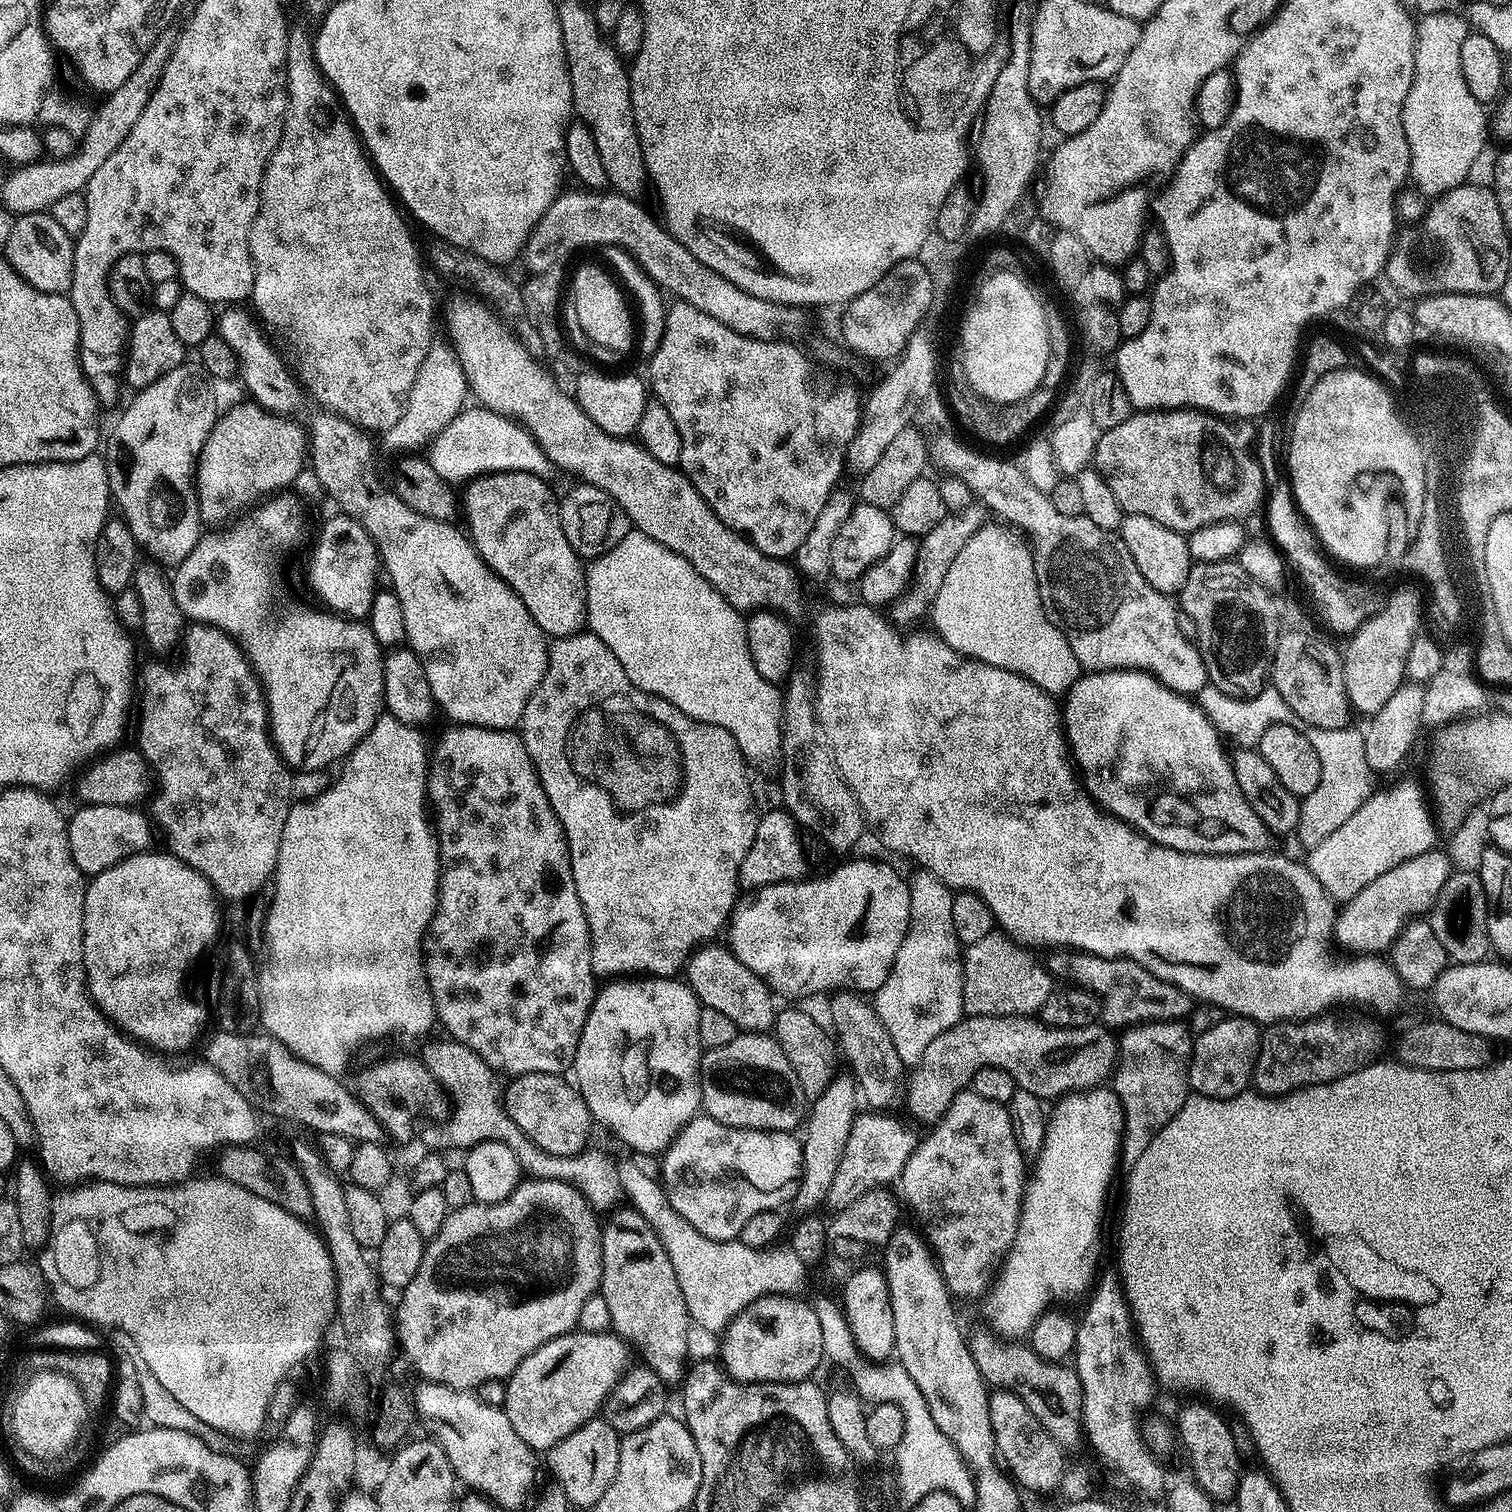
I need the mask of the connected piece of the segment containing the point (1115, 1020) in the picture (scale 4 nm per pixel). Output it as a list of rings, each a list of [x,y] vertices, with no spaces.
[[[1073,951],[1068,960],[1068,972],[1075,983],[1089,988],[1100,998],[1102,1020],[1109,1029],[1123,1030],[1129,1026],[1139,1026],[1153,1020],[1183,1021],[1194,1007],[1194,1001],[1186,990],[1150,974],[1133,960],[1114,956],[1092,956],[1089,952]]]

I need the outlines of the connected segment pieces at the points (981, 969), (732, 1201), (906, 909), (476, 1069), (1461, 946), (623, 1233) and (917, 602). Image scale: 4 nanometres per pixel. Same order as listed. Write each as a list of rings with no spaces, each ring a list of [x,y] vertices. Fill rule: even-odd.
[[[996,930],[982,938],[982,942],[967,945],[963,957],[964,1012],[979,1013],[980,1004],[985,1004],[988,1007],[985,1009],[992,1014],[1027,1016],[1039,1013],[1046,998],[1050,998],[1054,983],[1051,974],[1028,952],[1031,951],[1025,945]]]
[[[697,1115],[663,1153],[664,1192],[670,1206],[698,1234],[711,1240],[735,1240],[746,1226],[746,1218],[791,1201],[803,1174],[801,1145],[791,1132],[731,1128],[713,1116]]]
[[[852,860],[849,864],[844,864],[841,868],[833,870],[829,876],[820,876],[817,880],[805,878],[802,880],[787,880],[781,884],[767,884],[761,888],[749,891],[748,901],[737,903],[732,910],[732,915],[728,917],[726,925],[727,948],[758,978],[762,978],[765,984],[777,997],[789,996],[789,1001],[796,1002],[799,996],[816,996],[819,992],[831,993],[833,990],[851,990],[856,994],[875,994],[877,990],[886,982],[887,976],[891,972],[892,964],[895,962],[896,955],[899,952],[900,943],[902,943],[904,934],[908,928],[908,919],[910,918],[910,888],[909,881],[899,876],[888,864],[875,864],[872,860]]]
[[[451,1038],[443,1039],[426,1045],[422,1059],[439,1080],[441,1089],[450,1097],[452,1109],[443,1121],[446,1147],[467,1150],[482,1142],[502,1142],[502,1146],[510,1146],[510,1150],[514,1150],[521,1169],[529,1177],[574,1185],[579,1185],[587,1178],[592,1168],[600,1167],[600,1164],[592,1164],[592,1150],[585,1150],[576,1156],[555,1156],[539,1148],[504,1109],[504,1094],[498,1073],[489,1064],[482,1062],[482,1058],[478,1058],[478,1054],[470,1050],[470,1046]]]
[[[1453,871],[1442,886],[1427,922],[1434,930],[1438,942],[1442,942],[1452,964],[1478,964],[1487,961],[1490,956],[1488,903],[1486,890],[1482,890],[1479,871]]]
[[[620,1206],[611,1213],[611,1216],[612,1224],[605,1223],[602,1228],[602,1278],[598,1289],[598,1295],[606,1298],[606,1306],[610,1310],[611,1331],[625,1344],[631,1346],[635,1355],[637,1352],[644,1359],[643,1363],[659,1378],[661,1385],[679,1385],[690,1364],[690,1359],[688,1360],[690,1317],[686,1310],[686,1298],[682,1298],[682,1286],[678,1286],[678,1278],[674,1274],[674,1266],[670,1266],[670,1258],[662,1242],[658,1242],[656,1235],[645,1226],[643,1218],[635,1208]]]
[[[972,508],[953,512],[946,518],[942,518],[942,522],[938,522],[938,526],[934,526],[934,530],[930,530],[930,534],[926,534],[919,541],[919,559],[916,561],[916,571],[912,577],[911,585],[908,591],[890,608],[893,621],[904,625],[910,623],[911,620],[918,619],[919,616],[927,617],[929,615],[938,590],[942,590],[942,582],[946,582],[946,570],[950,566],[950,562],[954,562],[958,550],[962,550],[962,546],[966,546],[969,538],[976,533],[977,525],[972,524],[973,514]]]

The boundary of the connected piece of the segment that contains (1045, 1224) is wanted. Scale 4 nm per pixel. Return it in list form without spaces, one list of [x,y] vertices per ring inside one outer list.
[[[1097,1086],[1087,1090],[1079,1090],[1067,1093],[1055,1101],[1056,1109],[1051,1109],[1046,1120],[1044,1129],[1044,1145],[1039,1156],[1035,1157],[1033,1166],[1030,1168],[1030,1175],[1027,1177],[1024,1186],[1024,1198],[1020,1202],[1020,1221],[1016,1226],[1016,1236],[1002,1256],[1002,1263],[999,1265],[1000,1273],[995,1273],[990,1287],[987,1289],[984,1300],[984,1316],[988,1319],[987,1327],[1000,1338],[1024,1338],[1032,1331],[1034,1322],[1044,1312],[1049,1311],[1053,1306],[1064,1306],[1067,1300],[1076,1300],[1087,1297],[1094,1281],[1097,1279],[1096,1267],[1100,1264],[1100,1235],[1104,1232],[1104,1203],[1108,1200],[1108,1187],[1112,1184],[1112,1175],[1116,1172],[1116,1160],[1121,1159],[1120,1142],[1124,1138],[1124,1111],[1115,1091],[1108,1086]]]

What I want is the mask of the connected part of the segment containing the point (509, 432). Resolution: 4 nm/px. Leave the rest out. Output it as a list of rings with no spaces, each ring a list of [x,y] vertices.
[[[483,406],[465,407],[437,434],[430,445],[430,459],[434,470],[449,482],[471,482],[489,472],[532,472],[538,478],[551,481],[554,466],[536,444],[536,440],[510,416],[499,416]]]

